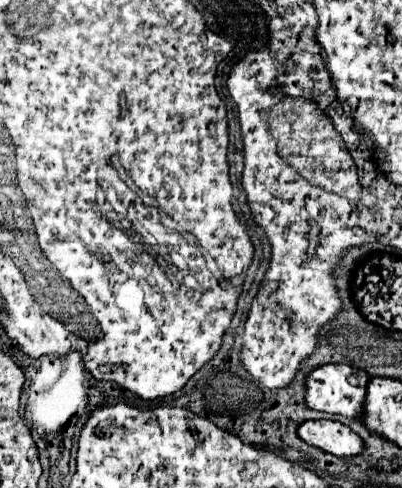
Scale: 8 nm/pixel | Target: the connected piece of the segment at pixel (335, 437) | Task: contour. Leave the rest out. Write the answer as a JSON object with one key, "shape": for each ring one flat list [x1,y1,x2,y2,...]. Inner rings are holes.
{"shape":[[307,420,297,432,307,444,333,456,357,456,363,452,363,440,349,426,335,420]]}

